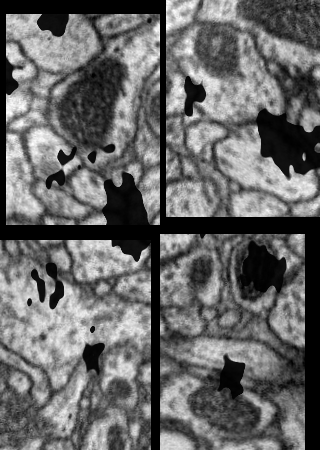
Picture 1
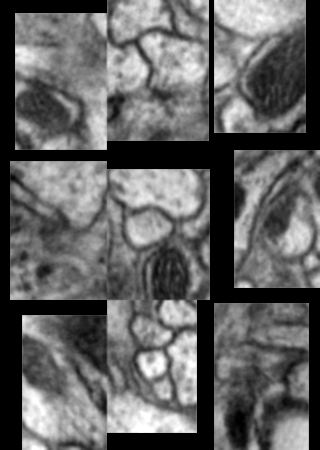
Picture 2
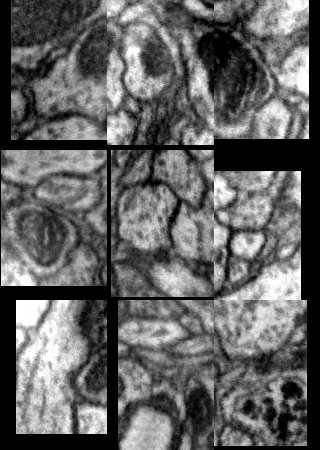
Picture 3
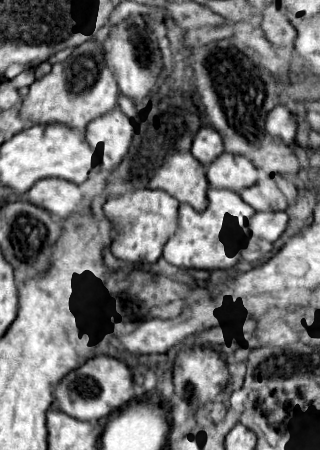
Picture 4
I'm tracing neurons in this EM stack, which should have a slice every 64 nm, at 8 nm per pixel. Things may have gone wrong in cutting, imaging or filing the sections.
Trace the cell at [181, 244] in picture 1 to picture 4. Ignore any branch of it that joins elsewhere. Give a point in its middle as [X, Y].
[146, 220]

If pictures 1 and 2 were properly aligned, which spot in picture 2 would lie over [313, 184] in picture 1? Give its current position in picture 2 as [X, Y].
[194, 195]

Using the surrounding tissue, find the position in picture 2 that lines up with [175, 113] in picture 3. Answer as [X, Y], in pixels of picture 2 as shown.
[263, 267]

